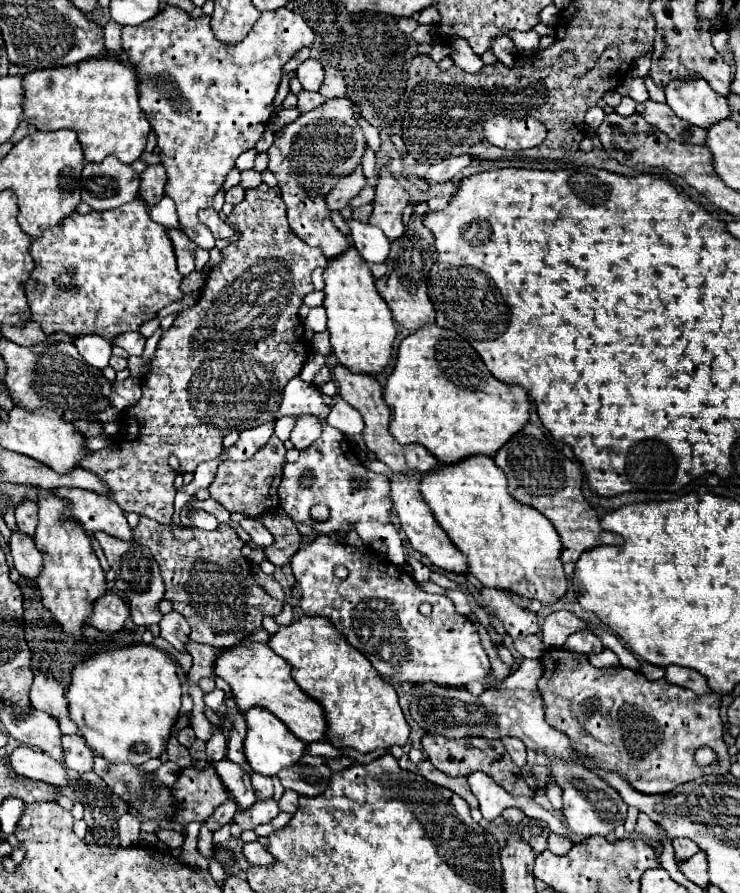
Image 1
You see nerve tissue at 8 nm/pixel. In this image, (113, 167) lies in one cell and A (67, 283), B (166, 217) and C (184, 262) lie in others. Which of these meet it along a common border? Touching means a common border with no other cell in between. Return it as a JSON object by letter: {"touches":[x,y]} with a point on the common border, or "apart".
{"A":{"touches":[116,206]},"B":"apart","C":"apart"}

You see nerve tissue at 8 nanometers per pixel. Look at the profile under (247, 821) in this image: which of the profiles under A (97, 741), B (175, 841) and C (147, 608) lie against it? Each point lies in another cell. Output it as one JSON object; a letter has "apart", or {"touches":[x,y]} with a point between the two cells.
{"A":"apart","B":"apart","C":"apart"}

